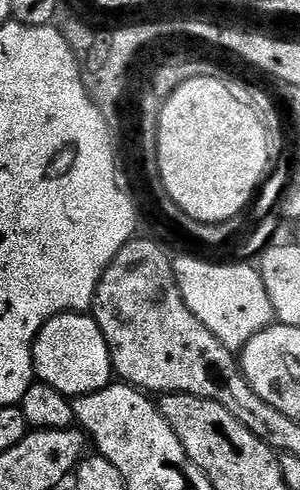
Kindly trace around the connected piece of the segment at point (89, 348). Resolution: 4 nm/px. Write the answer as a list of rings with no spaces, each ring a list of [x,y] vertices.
[[[88,312],[61,313],[41,328],[33,344],[33,371],[40,384],[55,387],[69,399],[105,389],[115,377],[107,339]]]

